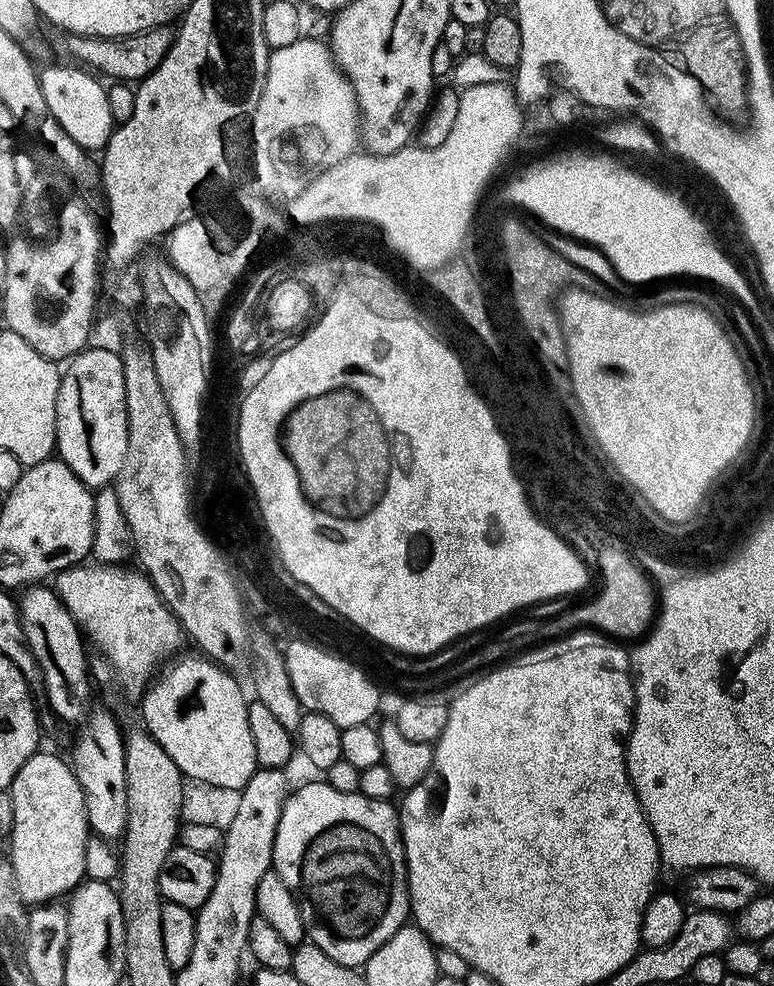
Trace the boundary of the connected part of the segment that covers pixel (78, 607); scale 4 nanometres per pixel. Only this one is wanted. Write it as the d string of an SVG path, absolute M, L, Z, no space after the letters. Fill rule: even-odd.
M92 562L87 566L64 568L54 577L54 590L87 639L100 647L99 655L110 663L115 679L118 682L120 679L121 686L130 695L140 698L157 669L169 659L167 656L179 646L180 640L183 641L184 634L179 621L147 575L135 567L126 567ZM107 632L132 633L128 636L128 644L115 652L111 642L104 637Z

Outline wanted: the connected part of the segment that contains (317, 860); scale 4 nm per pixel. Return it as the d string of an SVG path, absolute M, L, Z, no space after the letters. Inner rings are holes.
M327 782L320 784L304 784L300 789L289 795L288 801L284 803L282 818L278 818L278 834L274 838L274 854L272 855L272 868L283 880L289 890L296 895L296 902L300 905L302 922L307 939L318 950L330 954L334 962L342 962L342 966L360 968L367 965L368 959L394 935L400 928L405 927L410 916L410 905L408 903L408 867L404 857L404 840L400 836L400 817L395 803L387 800L371 800L361 796L359 792L343 792L334 790Z

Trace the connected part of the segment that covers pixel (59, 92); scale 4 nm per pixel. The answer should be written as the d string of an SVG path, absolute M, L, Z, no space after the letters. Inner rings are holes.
M68 66L72 68L48 68L39 73L40 85L42 86L42 98L46 98L46 106L50 106L50 114L58 118L62 130L78 142L78 146L89 150L102 150L108 144L114 131L114 121L110 114L110 102L108 101L108 89L91 71L80 66Z

